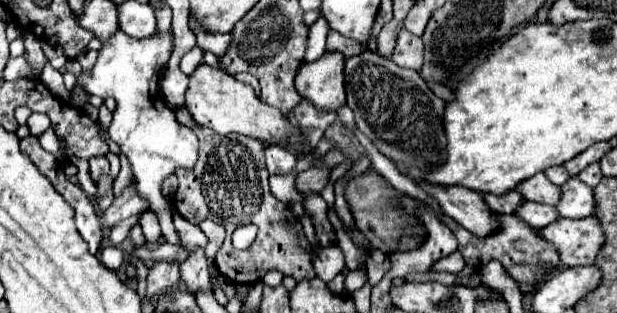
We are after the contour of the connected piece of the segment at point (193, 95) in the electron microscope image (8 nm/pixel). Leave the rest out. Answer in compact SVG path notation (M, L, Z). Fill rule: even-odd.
M201 63L195 69L195 73L189 77L189 91L185 97L185 107L189 109L189 113L201 127L209 127L219 135L239 133L245 137L253 137L261 143L273 143L273 145L281 143L281 145L285 145L285 149L289 149L297 157L299 157L299 151L303 151L301 143L303 143L305 135L301 133L299 127L293 127L289 123L289 119L285 115L281 115L281 111L277 107L263 103L255 95L251 85L241 83L235 77L225 75L221 69L209 67L205 63Z

